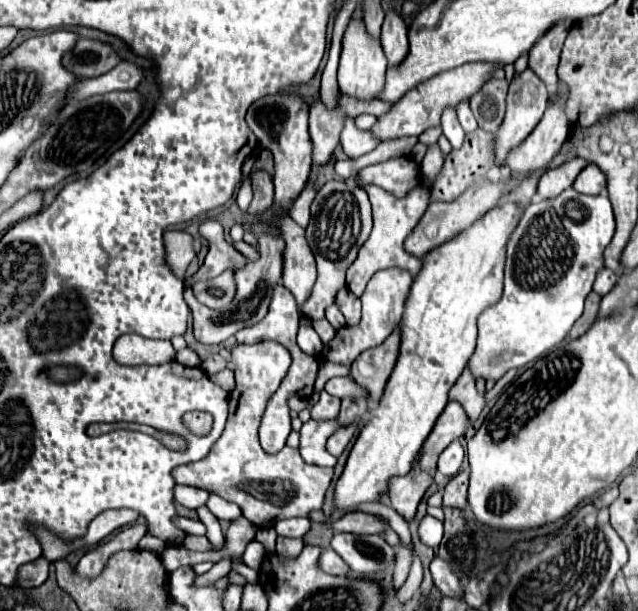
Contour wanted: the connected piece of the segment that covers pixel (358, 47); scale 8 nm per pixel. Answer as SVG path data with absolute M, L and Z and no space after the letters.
M352 18L348 22L348 28L342 36L342 54L340 54L340 66L338 66L338 86L342 92L362 98L362 100L372 100L380 88L384 86L384 74L386 74L386 56L382 52L382 44L378 38L370 36L366 30L364 20Z

